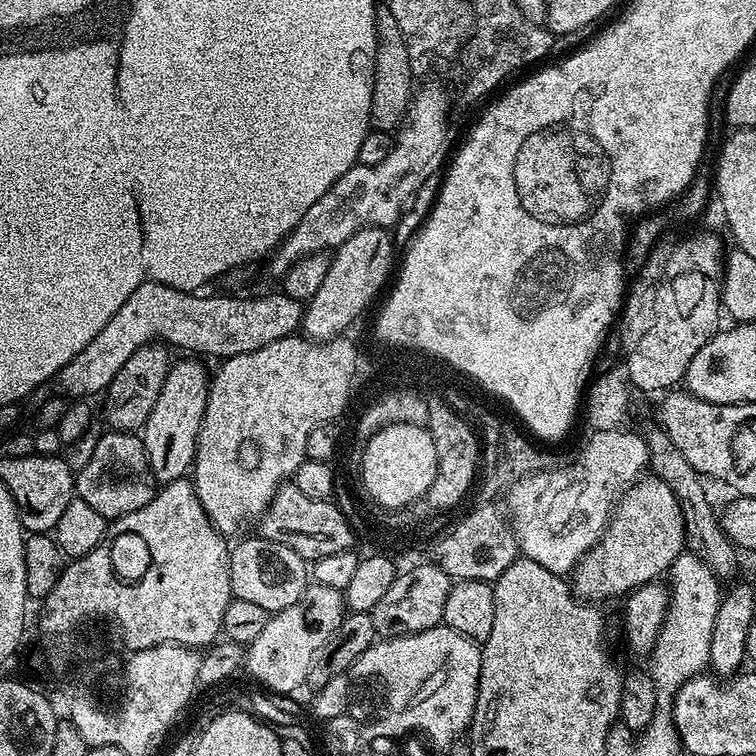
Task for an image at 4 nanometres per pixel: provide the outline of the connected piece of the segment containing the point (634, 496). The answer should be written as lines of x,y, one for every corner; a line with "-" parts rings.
655,474
645,475
620,497
612,519
608,521
608,529
602,534
599,542
581,557
571,573
570,587
573,593
585,602
600,602
596,600
608,600
611,596
623,597
635,592
643,584
659,581
660,575
663,572
665,575
671,569
673,562
685,548
682,506
678,498
674,498
674,490
670,490
670,486
666,486
666,482
662,482

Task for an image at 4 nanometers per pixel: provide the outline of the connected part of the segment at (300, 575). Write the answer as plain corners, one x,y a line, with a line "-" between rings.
263,538
244,540
228,553
230,566
230,586
235,599
254,602
269,614
286,610
303,596
310,585
310,568
306,561
290,546
270,542

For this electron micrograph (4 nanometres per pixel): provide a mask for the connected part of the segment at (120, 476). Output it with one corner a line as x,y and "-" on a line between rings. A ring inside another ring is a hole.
108,430
105,433
105,436
101,435
97,439
94,455
90,457
90,462
86,462
86,466
82,466
82,470
75,473
75,495
82,502
86,502
86,506
94,506
94,510
98,510
98,514
102,514
106,518
115,518
130,514
149,504
156,497
158,482
153,478
151,470
148,469
148,459
144,453
144,441
139,435
115,430

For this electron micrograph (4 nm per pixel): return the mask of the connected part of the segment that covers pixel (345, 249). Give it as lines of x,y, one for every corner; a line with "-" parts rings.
383,227
360,229
340,249
331,253
330,270
326,270
322,286
318,286
304,309
302,332
307,339
323,342
347,333
344,331
371,306
372,299
380,291
385,291
394,272
392,240
387,234
389,233

